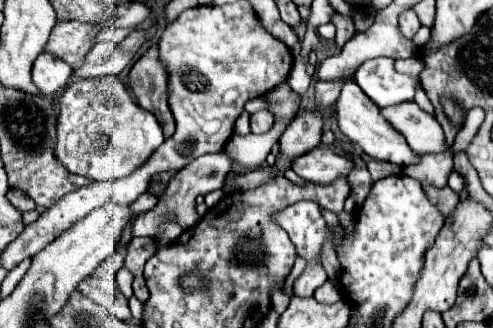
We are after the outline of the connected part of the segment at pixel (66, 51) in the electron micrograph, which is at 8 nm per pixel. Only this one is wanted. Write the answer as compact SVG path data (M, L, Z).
M59 22L49 36L45 52L55 58L61 58L73 70L77 70L85 62L85 56L93 46L93 38L95 28L89 22Z

